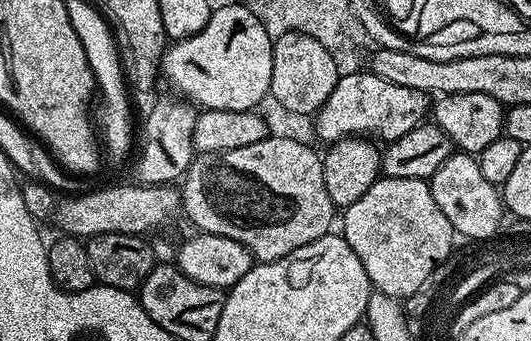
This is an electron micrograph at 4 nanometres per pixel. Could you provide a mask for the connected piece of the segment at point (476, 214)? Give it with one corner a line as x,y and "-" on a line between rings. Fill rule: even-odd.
455,153
447,161
443,161
443,165
439,165
439,169
435,169
432,179
428,180
431,189
431,197
435,197
435,205
439,205
439,209
443,209
443,217
447,217
447,221
451,221
454,232
458,236
466,235
469,239
489,239
498,234
502,230
501,211
503,215
503,195
499,190
498,184
487,181
487,177
483,177
483,172
479,169
476,158
469,153

